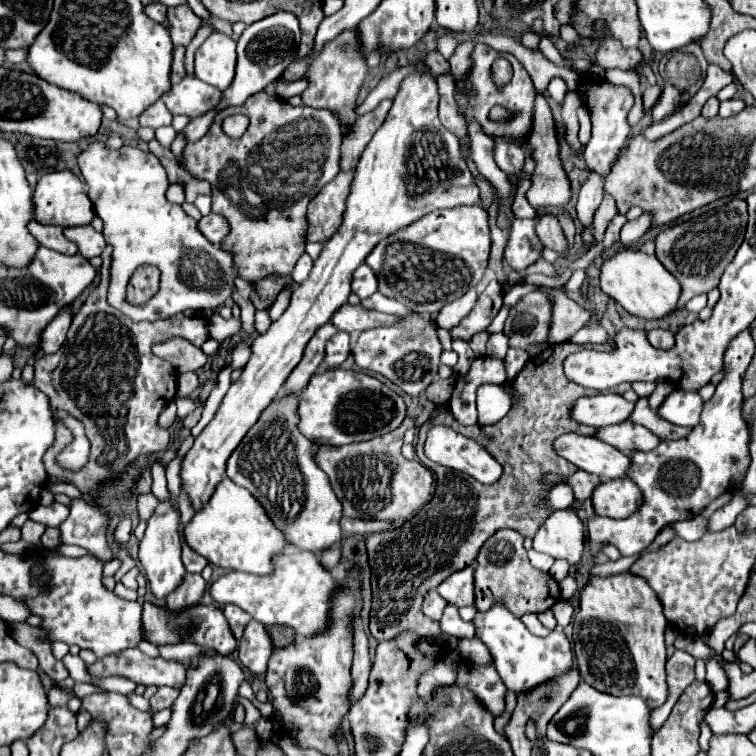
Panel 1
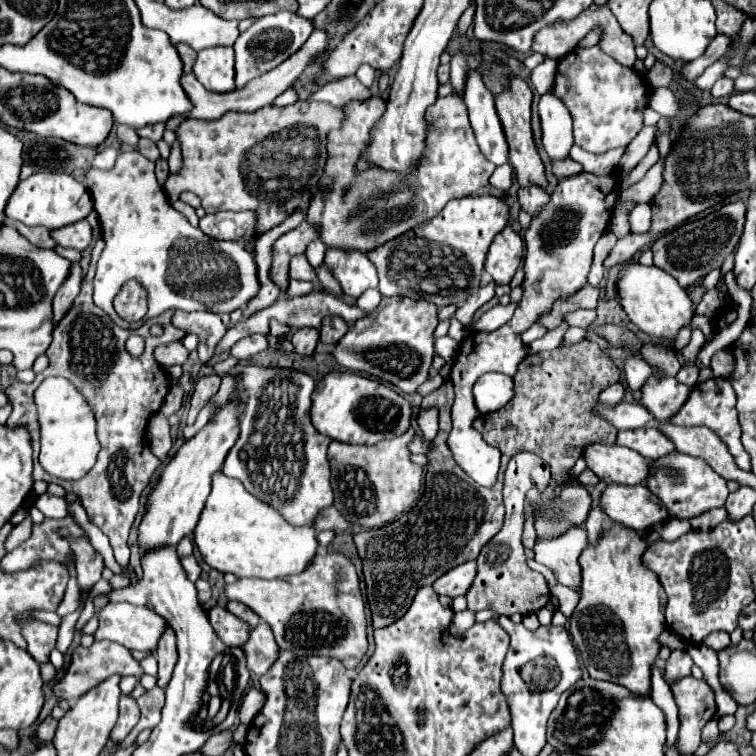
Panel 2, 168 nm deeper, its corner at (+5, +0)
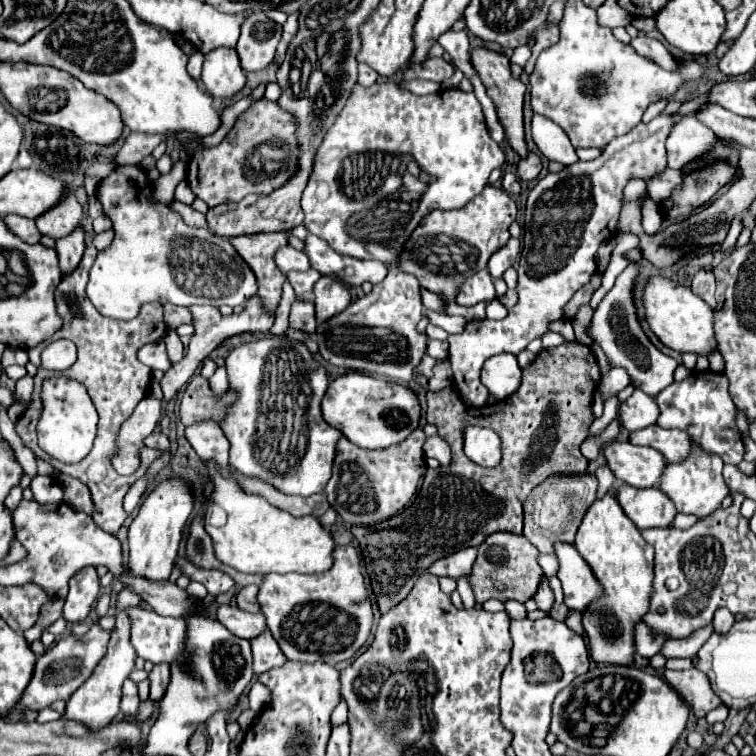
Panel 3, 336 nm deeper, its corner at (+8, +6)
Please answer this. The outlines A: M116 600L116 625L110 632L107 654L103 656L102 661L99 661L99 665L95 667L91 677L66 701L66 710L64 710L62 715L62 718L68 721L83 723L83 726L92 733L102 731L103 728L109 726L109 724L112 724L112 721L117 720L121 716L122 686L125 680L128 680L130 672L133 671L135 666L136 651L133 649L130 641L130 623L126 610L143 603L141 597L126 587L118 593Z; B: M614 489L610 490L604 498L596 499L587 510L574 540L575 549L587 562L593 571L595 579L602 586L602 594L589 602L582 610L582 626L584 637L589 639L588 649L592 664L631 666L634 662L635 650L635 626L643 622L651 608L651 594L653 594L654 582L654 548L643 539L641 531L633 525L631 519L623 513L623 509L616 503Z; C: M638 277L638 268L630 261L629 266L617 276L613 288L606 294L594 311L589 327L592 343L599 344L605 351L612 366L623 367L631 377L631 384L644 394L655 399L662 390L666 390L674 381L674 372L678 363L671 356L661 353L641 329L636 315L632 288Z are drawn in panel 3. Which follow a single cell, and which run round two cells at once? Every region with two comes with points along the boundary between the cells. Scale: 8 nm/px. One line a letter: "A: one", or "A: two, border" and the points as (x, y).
A: one
B: one
C: one

